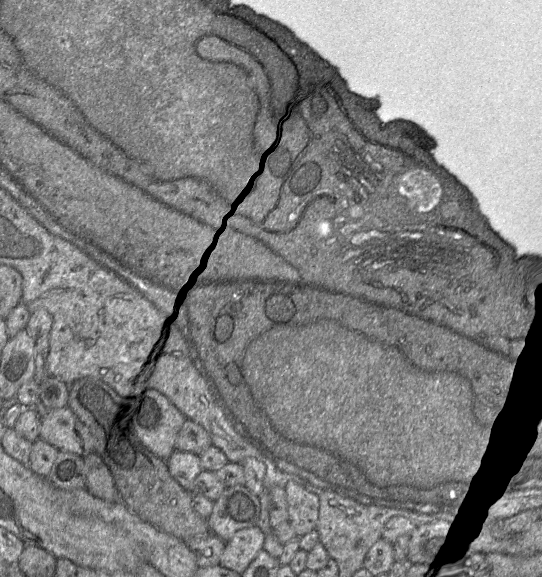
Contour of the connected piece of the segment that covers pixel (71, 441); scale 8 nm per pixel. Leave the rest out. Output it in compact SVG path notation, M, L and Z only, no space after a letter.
M67 405L40 418L39 438L59 451L80 456L96 451L89 429Z

